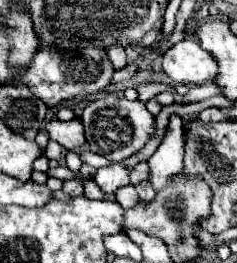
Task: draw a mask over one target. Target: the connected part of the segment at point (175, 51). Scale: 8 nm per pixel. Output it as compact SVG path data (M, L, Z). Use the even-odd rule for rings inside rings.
M182 40L166 50L162 70L178 84L206 84L218 74L216 60L194 40Z

